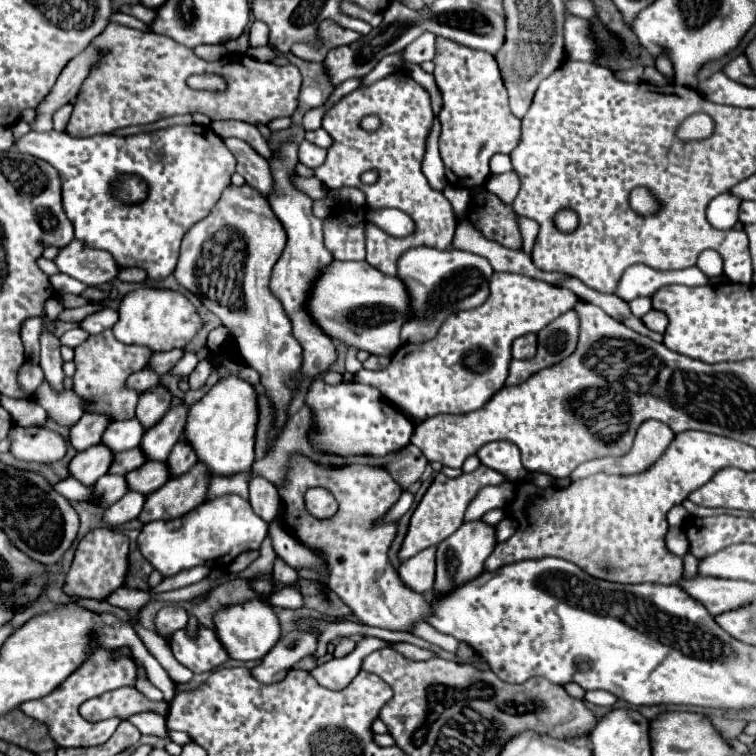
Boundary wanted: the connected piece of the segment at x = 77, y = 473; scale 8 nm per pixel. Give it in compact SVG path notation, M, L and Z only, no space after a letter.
M96 444L84 452L78 452L78 456L70 462L70 474L82 484L92 486L100 476L104 476L114 460L114 452L106 444Z

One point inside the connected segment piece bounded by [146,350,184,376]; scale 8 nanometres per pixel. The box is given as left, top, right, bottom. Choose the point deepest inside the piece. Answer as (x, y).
(160, 363)

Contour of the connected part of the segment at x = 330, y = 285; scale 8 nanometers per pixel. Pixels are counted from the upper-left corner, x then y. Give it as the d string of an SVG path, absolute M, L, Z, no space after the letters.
M334 260L316 280L308 298L308 310L330 338L378 356L392 356L396 352L400 328L412 318L410 294L404 282L396 276L382 274L365 260Z

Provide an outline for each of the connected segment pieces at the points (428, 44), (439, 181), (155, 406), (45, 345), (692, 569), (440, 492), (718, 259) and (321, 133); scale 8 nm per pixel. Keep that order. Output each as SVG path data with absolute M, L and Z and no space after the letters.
M425 32L419 36L404 52L406 54L412 54L414 58L406 58L404 56L404 62L420 62L432 61L435 56L435 35L431 32Z
M434 122L434 128L432 128L432 134L428 138L428 148L426 148L426 158L424 158L424 164L422 164L422 170L428 178L428 184L434 188L434 190L442 190L444 188L444 164L442 164L442 158L438 154L438 134L440 134L440 124Z
M154 386L140 394L136 406L136 418L142 422L144 428L150 428L170 410L170 402L172 402L172 392L164 386Z
M42 334L42 352L40 352L40 368L44 370L44 380L50 382L52 390L62 392L64 372L62 372L62 356L60 356L60 340L50 334Z
M688 550L684 556L684 574L686 578L692 578L698 572L698 558Z
M480 466L478 470L474 470L472 474L462 474L458 478L448 478L440 472L434 482L430 484L430 488L426 490L422 502L418 504L418 508L414 510L412 514L412 522L410 522L410 528L408 528L408 534L404 538L404 544L400 548L400 560L408 560L412 558L414 554L418 554L420 550L424 548L430 548L430 546L438 546L444 538L448 538L450 534L454 534L458 530L458 526L462 524L464 520L464 512L470 504L470 500L476 496L476 492L484 486L490 486L490 484L498 484L500 478L498 478L498 472L490 470L490 468L484 468Z
M706 250L698 256L698 264L696 264L702 272L706 272L706 276L716 278L722 276L722 256L714 250Z
M318 128L314 132L306 132L306 140L314 142L320 148L330 148L332 146L332 138L330 138L330 134L324 128Z

